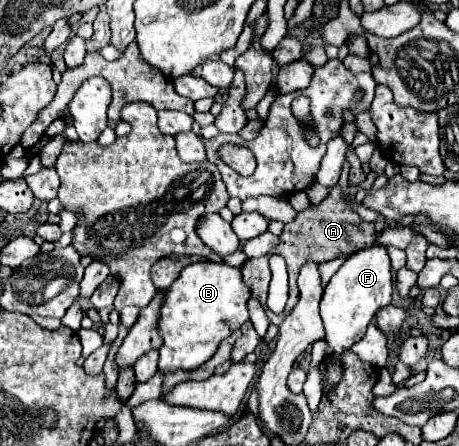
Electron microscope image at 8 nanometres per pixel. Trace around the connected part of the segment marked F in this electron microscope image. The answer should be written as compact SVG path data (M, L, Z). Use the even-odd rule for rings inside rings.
M374 245L360 253L350 255L344 265L332 275L328 287L324 289L320 301L320 317L324 321L324 341L326 351L322 363L326 365L324 381L326 389L338 385L342 377L342 353L346 353L356 341L360 341L366 333L368 323L380 307L390 305L392 301L392 273L390 273L390 257L384 245Z

